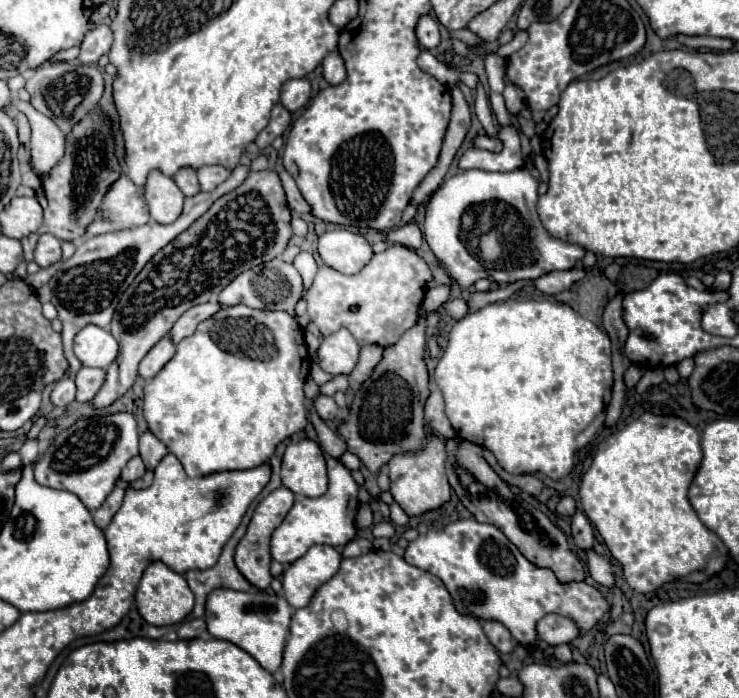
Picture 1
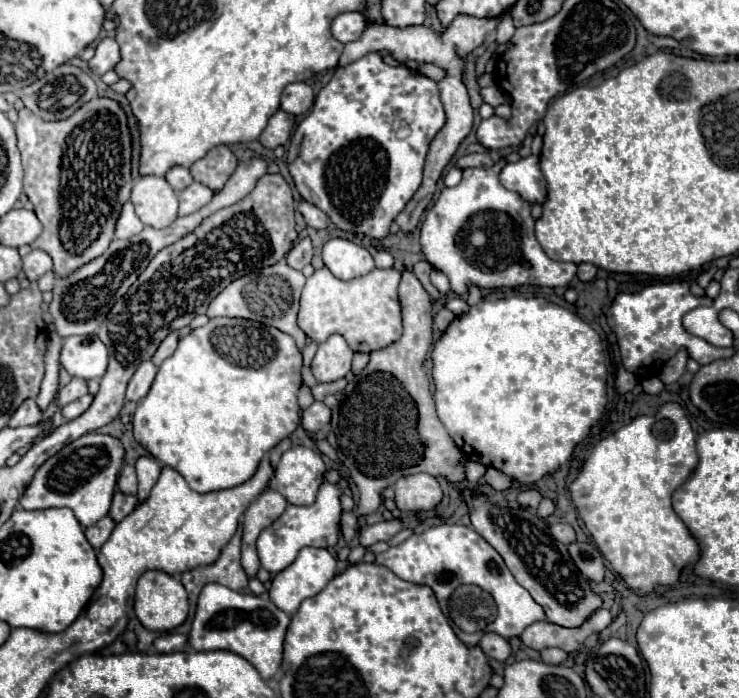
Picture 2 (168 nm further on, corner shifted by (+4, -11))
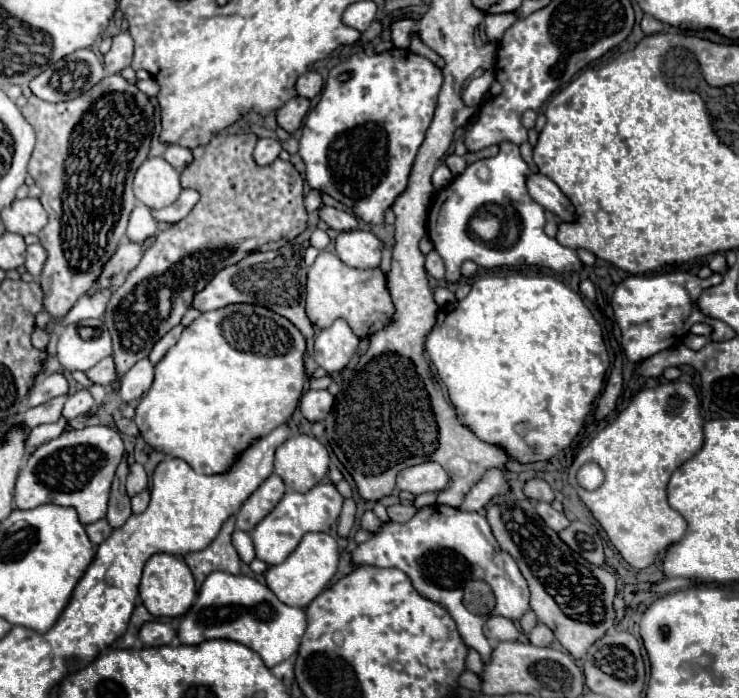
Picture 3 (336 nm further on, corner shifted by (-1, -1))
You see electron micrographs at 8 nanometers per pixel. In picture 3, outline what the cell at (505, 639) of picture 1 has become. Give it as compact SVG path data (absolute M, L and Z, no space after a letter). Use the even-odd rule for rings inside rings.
M495 615L495 617L489 617L483 625L483 633L485 637L491 641L491 643L497 643L497 641L517 641L519 637L519 631L515 627L513 621L501 617L501 615Z

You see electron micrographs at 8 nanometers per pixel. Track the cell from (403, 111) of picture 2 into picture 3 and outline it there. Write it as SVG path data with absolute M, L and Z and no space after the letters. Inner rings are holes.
M399 48L374 54L373 57L355 55L345 65L345 69L353 73L347 83L339 83L337 79L339 73L343 73L341 69L341 63L337 63L329 71L319 103L309 111L305 119L303 135L299 139L299 155L305 161L305 177L311 189L329 191L333 199L343 203L353 215L367 223L383 223L385 209L391 207L393 201L405 191L409 169L435 113L443 75L441 69L435 67L429 59Z

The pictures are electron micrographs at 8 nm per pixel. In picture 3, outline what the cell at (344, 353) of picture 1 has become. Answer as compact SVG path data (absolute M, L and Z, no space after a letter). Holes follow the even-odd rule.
M337 319L331 327L323 329L315 337L313 359L327 373L337 373L351 361L357 345L359 337L343 319Z

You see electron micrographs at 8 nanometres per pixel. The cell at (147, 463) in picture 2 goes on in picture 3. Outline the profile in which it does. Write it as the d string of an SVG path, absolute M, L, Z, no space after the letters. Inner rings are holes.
M147 489L141 491L137 497L131 499L131 509L133 509L133 513L143 513L143 511L147 509L147 505L149 505L149 491L147 491Z

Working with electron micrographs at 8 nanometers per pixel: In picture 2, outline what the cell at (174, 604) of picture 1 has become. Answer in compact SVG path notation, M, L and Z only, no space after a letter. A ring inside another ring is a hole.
M146 571L138 579L134 611L136 611L136 617L140 619L140 623L148 631L158 633L158 631L172 631L172 629L180 627L188 617L188 595L184 591L184 585L176 577L170 577L164 571Z

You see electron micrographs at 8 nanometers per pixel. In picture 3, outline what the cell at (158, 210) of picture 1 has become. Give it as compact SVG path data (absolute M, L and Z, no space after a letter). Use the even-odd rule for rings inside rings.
M149 157L141 163L133 181L135 197L149 209L161 209L177 201L181 193L179 171L163 157Z

